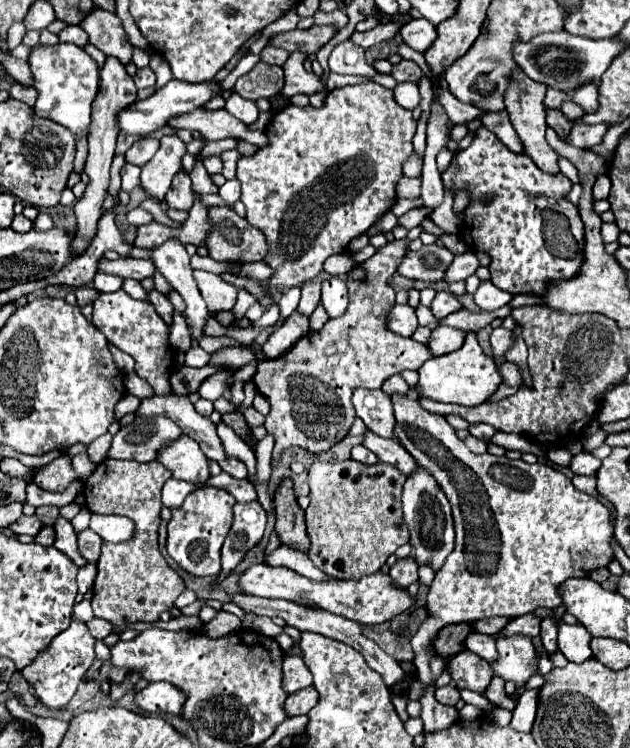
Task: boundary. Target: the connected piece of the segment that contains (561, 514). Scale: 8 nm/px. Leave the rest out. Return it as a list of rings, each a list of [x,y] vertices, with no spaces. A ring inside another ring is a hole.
[[[414,392],[404,396],[394,394],[394,416],[398,420],[398,438],[408,454],[426,468],[444,490],[452,504],[456,546],[448,556],[442,570],[438,570],[430,590],[428,590],[428,612],[430,620],[420,626],[412,636],[410,644],[414,648],[414,666],[418,670],[418,680],[426,686],[426,692],[420,696],[422,704],[422,722],[424,732],[436,732],[448,728],[456,722],[458,714],[454,706],[442,706],[436,698],[436,678],[444,672],[446,662],[434,656],[432,640],[440,628],[454,622],[470,622],[480,618],[504,616],[518,618],[536,608],[558,608],[562,602],[558,598],[558,586],[568,578],[584,578],[594,568],[606,566],[614,554],[610,548],[610,538],[614,528],[610,524],[610,510],[600,504],[594,496],[588,496],[574,488],[572,480],[560,470],[546,464],[526,464],[524,460],[508,460],[506,456],[494,454],[474,454],[466,444],[456,436],[454,428],[446,422],[444,416],[424,410]]]

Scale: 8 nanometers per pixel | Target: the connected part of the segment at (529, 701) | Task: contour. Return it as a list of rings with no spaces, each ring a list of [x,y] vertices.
[[[526,690],[514,708],[510,726],[518,732],[530,732],[536,716],[536,704],[538,704],[538,690]]]

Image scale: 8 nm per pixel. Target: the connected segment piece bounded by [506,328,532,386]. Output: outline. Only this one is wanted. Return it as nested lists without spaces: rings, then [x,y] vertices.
[[[516,328],[514,330],[516,332],[516,338],[518,338],[518,342],[516,342],[516,346],[506,354],[506,360],[510,360],[510,362],[514,362],[514,364],[518,364],[518,370],[520,370],[520,374],[522,374],[522,380],[524,380],[524,386],[530,386],[532,382],[532,378],[530,378],[530,368],[528,368],[528,352],[526,352],[526,344],[524,344],[524,340],[522,340],[522,336],[520,336],[520,328]]]

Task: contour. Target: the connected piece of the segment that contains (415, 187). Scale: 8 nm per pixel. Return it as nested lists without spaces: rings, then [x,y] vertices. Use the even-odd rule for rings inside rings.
[[[402,176],[402,180],[398,182],[396,188],[398,198],[418,198],[420,196],[420,178],[406,178]]]

